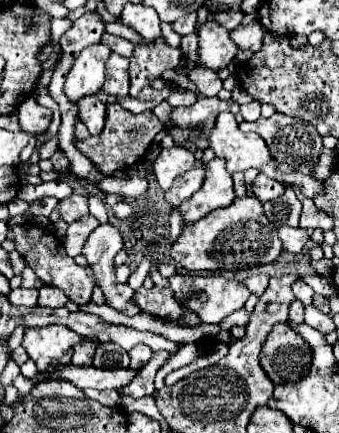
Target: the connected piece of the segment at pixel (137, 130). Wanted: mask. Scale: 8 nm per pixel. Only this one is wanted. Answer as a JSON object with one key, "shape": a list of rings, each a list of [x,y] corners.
{"shape":[[[112,103],[108,107],[106,125],[104,125],[102,133],[96,135],[96,137],[88,137],[82,143],[76,141],[76,145],[78,145],[78,149],[82,153],[86,153],[86,157],[92,159],[92,163],[96,167],[100,167],[102,173],[114,175],[114,171],[118,171],[118,169],[128,169],[128,167],[140,163],[140,161],[144,161],[156,133],[162,127],[164,127],[164,123],[152,111],[136,115],[136,113],[128,111],[128,109],[124,109],[120,103]]]}

